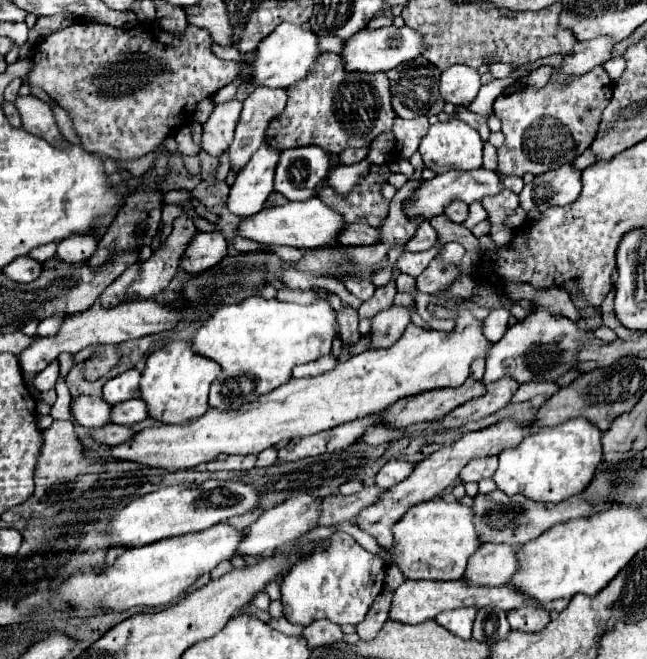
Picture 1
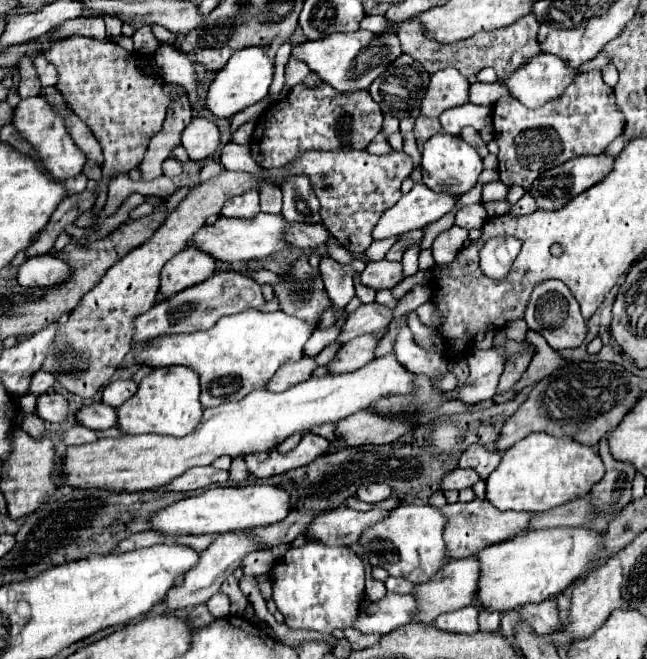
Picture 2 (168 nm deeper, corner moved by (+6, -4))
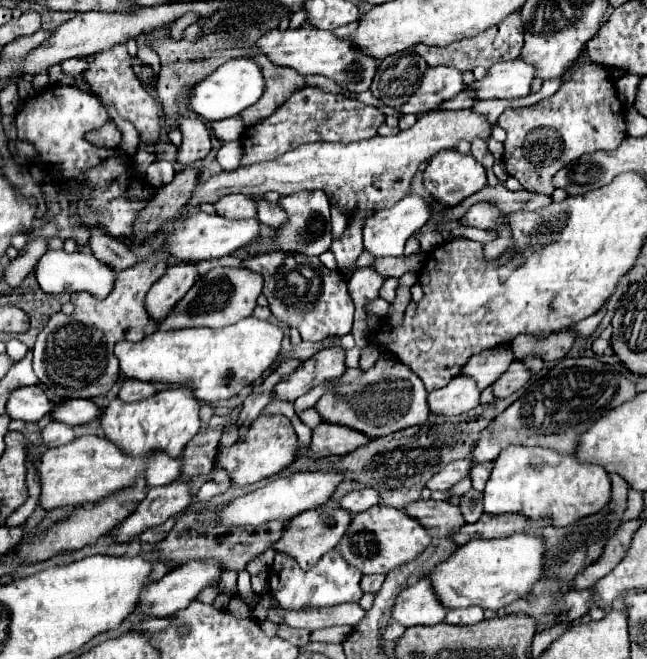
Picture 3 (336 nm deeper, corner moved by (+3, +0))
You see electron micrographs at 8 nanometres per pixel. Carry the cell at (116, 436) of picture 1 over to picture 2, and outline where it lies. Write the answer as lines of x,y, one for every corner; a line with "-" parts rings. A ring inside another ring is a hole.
75,424
71,430
67,430
65,434
65,444
73,446
73,444
85,444
85,442
95,442
99,436
95,430
89,430
81,424

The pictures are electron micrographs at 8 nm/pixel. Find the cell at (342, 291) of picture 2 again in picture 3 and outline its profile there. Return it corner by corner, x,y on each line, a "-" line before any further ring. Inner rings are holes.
350,220
348,228
344,230
344,234
340,238
336,238
332,242
332,252
336,256
336,262
338,262
338,268
344,276
350,276
350,270
348,266
352,266
356,262
356,258
362,254
362,224
364,220

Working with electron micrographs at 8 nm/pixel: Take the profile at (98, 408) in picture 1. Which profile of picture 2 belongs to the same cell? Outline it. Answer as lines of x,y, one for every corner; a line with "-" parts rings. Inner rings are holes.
57,392
51,394
41,394
37,400
37,414
45,422
65,422
69,418
69,400

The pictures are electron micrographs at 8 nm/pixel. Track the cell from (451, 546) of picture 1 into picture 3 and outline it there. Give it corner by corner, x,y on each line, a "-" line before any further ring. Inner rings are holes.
374,506
362,514
354,514
350,520
348,530
344,532
342,540
338,542
340,554
344,560
358,568
362,574
388,574
390,570
414,560
420,556
428,544
430,536
418,520
406,516
398,508
388,508
388,506

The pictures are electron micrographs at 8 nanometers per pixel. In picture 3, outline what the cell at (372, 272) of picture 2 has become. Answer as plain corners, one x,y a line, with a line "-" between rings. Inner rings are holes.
372,268
356,270
348,278
348,292
350,292
350,298
356,306
356,312
360,312
360,308
364,308
368,302
378,298
378,290
384,280
386,278
380,276
378,272
374,272

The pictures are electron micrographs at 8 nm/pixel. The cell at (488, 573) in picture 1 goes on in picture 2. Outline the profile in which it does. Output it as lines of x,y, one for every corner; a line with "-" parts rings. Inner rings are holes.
469,556
451,560
451,564
443,568
439,580
415,586
415,592
419,592
419,604
423,604
423,616
419,616
419,622
431,624
439,614
471,606
477,598
479,576
479,558

